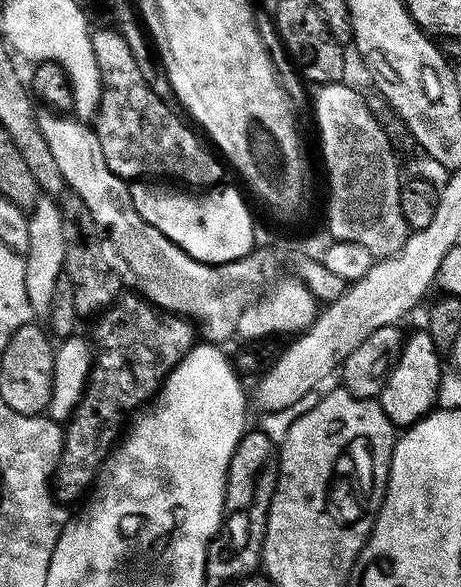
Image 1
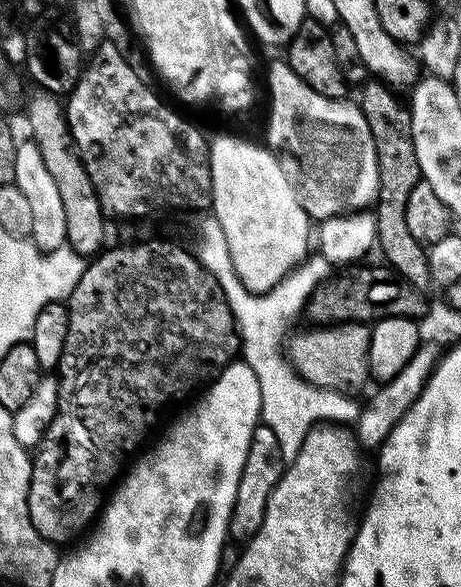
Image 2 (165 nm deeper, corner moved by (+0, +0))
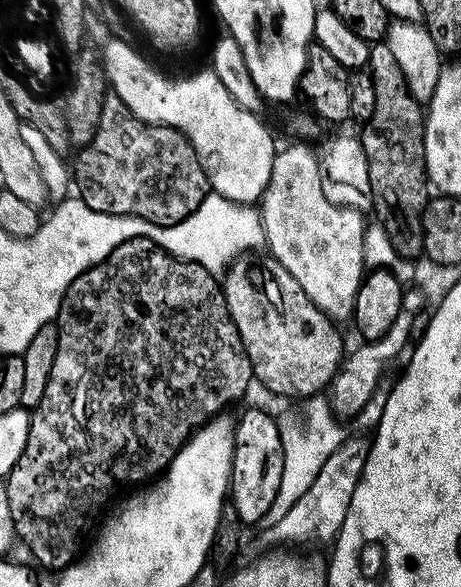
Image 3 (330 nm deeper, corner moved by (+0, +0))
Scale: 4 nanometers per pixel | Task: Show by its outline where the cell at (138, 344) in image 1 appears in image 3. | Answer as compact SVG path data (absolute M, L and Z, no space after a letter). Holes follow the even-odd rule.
M146 237L124 240L105 260L99 260L78 278L74 278L62 298L54 323L58 330L58 354L54 354L54 366L50 366L50 382L46 382L44 400L31 413L32 425L26 438L26 446L16 465L8 471L6 507L12 511L17 537L28 548L31 559L36 559L44 568L63 570L81 555L80 547L89 543L88 531L97 527L96 515L107 506L108 499L127 484L140 486L159 477L197 428L201 428L217 415L223 409L220 408L223 404L243 398L244 391L253 387L254 377L250 358L238 334L238 326L234 326L234 318L230 318L221 281L200 264L181 259L179 255L161 248Z

